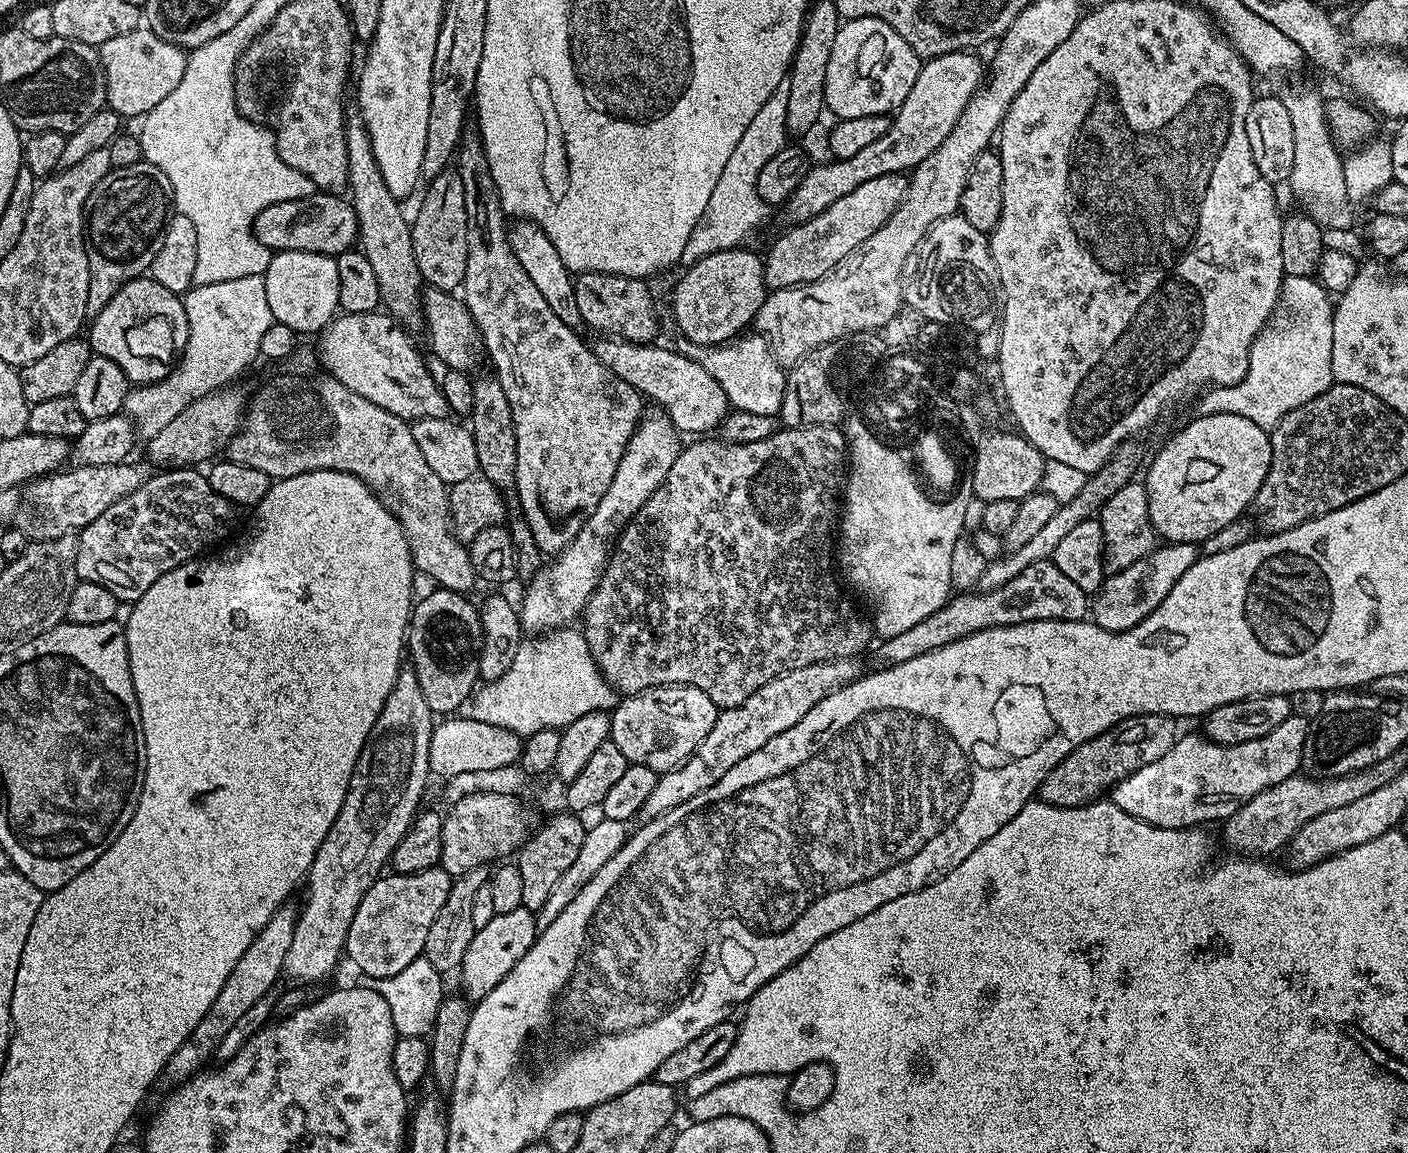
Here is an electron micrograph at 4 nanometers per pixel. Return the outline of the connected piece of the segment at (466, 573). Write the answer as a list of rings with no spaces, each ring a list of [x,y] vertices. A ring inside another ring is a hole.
[[[327,374],[319,375],[308,377],[276,376],[269,384],[262,385],[257,390],[256,397],[253,400],[251,397],[250,407],[247,409],[239,432],[226,445],[227,459],[238,462],[242,466],[254,466],[254,470],[262,470],[262,474],[272,477],[273,481],[294,478],[294,474],[306,474],[314,470],[334,470],[335,472],[354,474],[383,502],[384,508],[390,510],[390,514],[394,514],[394,518],[398,518],[400,529],[404,532],[406,542],[412,551],[412,563],[415,571],[417,573],[425,572],[433,580],[431,582],[433,585],[449,588],[455,592],[471,593],[471,588],[478,584],[478,577],[474,566],[470,562],[470,554],[465,541],[459,540],[452,532],[452,519],[450,518],[450,506],[448,505],[449,485],[444,484],[442,478],[438,478],[438,474],[434,474],[434,470],[430,470],[429,464],[426,463],[426,458],[422,458],[422,450],[418,450],[418,442],[414,442],[412,424],[407,420],[398,418],[394,414],[390,414],[390,410],[382,410],[382,406],[374,406],[374,402],[362,398],[362,394],[354,394],[354,390],[346,390],[346,386],[342,386],[342,382],[338,382],[332,376]]]

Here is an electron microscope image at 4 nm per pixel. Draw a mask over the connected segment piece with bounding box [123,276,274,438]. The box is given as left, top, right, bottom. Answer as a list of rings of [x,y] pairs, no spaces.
[[[263,276],[250,278],[230,278],[230,282],[210,282],[196,284],[183,293],[184,309],[188,319],[188,341],[184,347],[184,355],[164,380],[157,384],[146,384],[133,387],[124,399],[123,411],[129,420],[134,422],[137,433],[144,438],[151,438],[162,430],[169,422],[174,422],[182,410],[192,401],[202,398],[208,392],[231,385],[235,376],[240,376],[260,356],[262,337],[270,330],[273,318],[270,314],[270,302],[266,302],[266,282]]]

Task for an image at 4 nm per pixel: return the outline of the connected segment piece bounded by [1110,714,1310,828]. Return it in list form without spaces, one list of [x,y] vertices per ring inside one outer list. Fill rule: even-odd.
[[[1294,714],[1286,718],[1282,726],[1270,730],[1270,734],[1262,734],[1262,738],[1254,738],[1254,742],[1242,742],[1238,746],[1213,744],[1203,734],[1181,735],[1174,746],[1170,746],[1169,752],[1163,758],[1158,758],[1158,762],[1142,766],[1142,770],[1115,784],[1110,799],[1114,806],[1118,806],[1118,810],[1126,810],[1126,814],[1159,828],[1194,828],[1207,825],[1207,820],[1223,822],[1236,813],[1240,805],[1254,798],[1254,794],[1262,794],[1262,790],[1278,786],[1278,782],[1286,782],[1286,778],[1301,771],[1302,750],[1306,746],[1309,723],[1307,715]]]

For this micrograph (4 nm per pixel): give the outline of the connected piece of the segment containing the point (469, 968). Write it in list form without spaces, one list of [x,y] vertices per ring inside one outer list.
[[[521,906],[509,913],[498,913],[490,918],[486,926],[476,930],[466,950],[466,958],[462,958],[460,963],[458,977],[460,976],[460,984],[464,987],[463,995],[469,1001],[475,1002],[490,994],[490,990],[494,990],[494,986],[498,986],[498,982],[502,982],[502,978],[506,978],[506,974],[514,970],[518,958],[522,958],[522,954],[530,950],[537,935],[536,913],[526,907]]]

